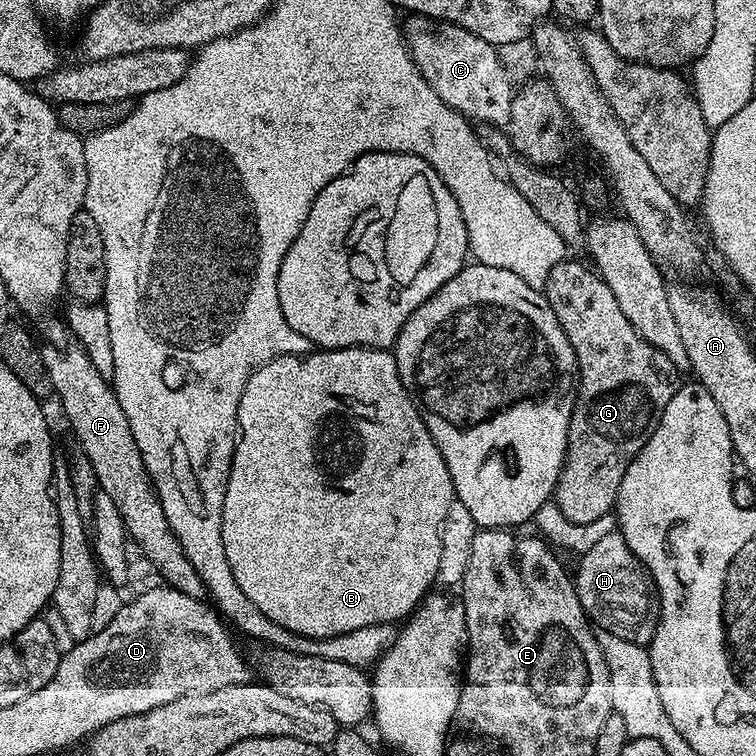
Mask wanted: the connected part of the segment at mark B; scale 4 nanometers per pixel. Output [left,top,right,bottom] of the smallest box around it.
[222,348,454,640]

